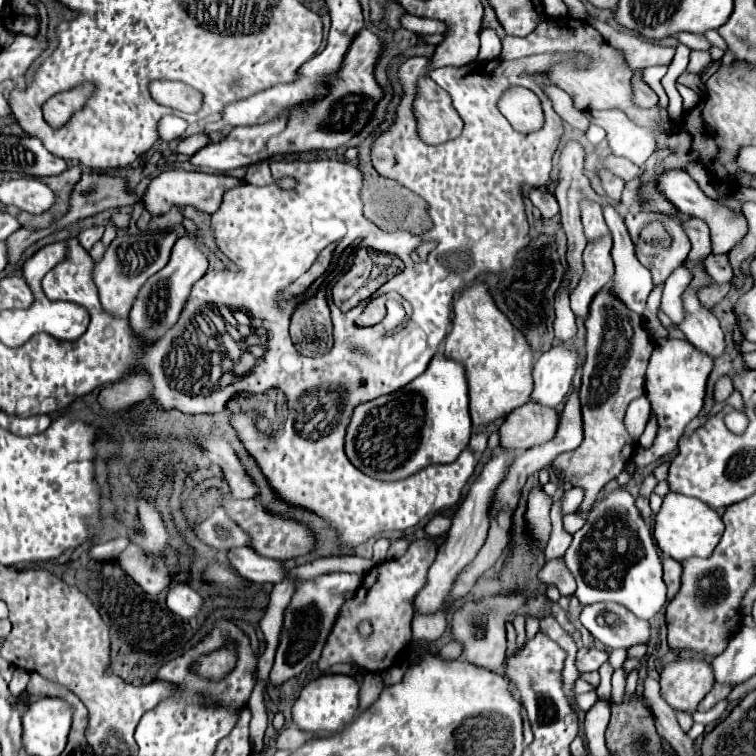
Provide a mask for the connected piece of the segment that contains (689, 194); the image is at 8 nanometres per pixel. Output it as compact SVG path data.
M666 171L660 177L660 189L664 195L668 195L668 199L678 207L680 213L706 221L706 225L710 227L710 239L712 239L714 253L730 253L734 247L740 247L742 239L748 233L748 221L742 211L730 209L730 207L718 203L716 199L710 199L708 195L704 195L704 191L698 187L698 183L684 171Z

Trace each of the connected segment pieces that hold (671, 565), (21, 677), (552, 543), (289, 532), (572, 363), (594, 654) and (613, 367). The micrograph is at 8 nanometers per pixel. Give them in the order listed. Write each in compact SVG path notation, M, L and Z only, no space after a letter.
M664 557L662 563L664 563L664 583L668 587L668 599L672 599L674 593L678 593L678 589L680 589L682 567L680 567L678 561L674 561L670 557Z
M16 669L14 671L14 677L12 677L12 681L8 683L8 689L10 689L10 693L14 695L14 697L18 697L24 689L26 689L26 685L28 685L28 679L30 679L30 675L26 673L26 671L22 671L22 669Z
M560 501L554 503L552 511L550 511L550 517L552 517L552 531L550 531L550 539L548 539L548 545L546 545L546 561L550 559L556 559L556 557L562 557L566 553L566 549L570 547L570 539L572 535L564 531L562 527L562 515L560 515Z
M246 499L246 501L226 501L224 509L228 513L228 517L250 537L250 547L264 557L272 557L272 559L290 559L290 557L300 557L306 551L310 551L314 539L310 529L306 529L304 525L296 523L296 521L288 521L276 515L270 515L258 501L254 499Z
M564 343L554 345L550 351L540 355L532 367L534 389L530 401L544 407L556 407L570 393L574 369L578 363L578 349L568 349Z
M596 647L592 649L580 649L578 651L578 657L576 657L576 667L580 673L586 673L586 671L594 671L598 669L604 661L608 659L608 653L606 651L600 651Z
M602 289L594 297L590 315L586 319L586 329L586 365L582 367L584 375L580 387L584 441L578 449L558 455L558 459L554 459L550 467L558 481L568 481L584 491L584 499L578 507L578 511L584 513L592 509L598 491L610 479L622 473L624 465L634 453L634 441L624 427L624 413L632 399L644 395L642 387L646 363L654 347L642 325L642 317L626 309L624 303L608 293L608 289Z

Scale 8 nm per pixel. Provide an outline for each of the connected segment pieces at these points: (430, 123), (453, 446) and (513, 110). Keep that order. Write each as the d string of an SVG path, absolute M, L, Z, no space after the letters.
M430 77L418 79L412 113L418 123L418 137L428 145L440 145L462 133L462 119L452 107L452 99Z
M436 355L428 369L408 383L404 389L398 389L390 395L378 397L374 401L362 403L354 409L352 421L346 433L346 455L354 467L364 475L378 481L400 481L432 463L452 463L468 447L470 439L470 415L468 415L468 383L464 377L464 367Z
M510 87L498 101L500 113L520 133L534 133L544 125L544 111L540 97L526 87Z

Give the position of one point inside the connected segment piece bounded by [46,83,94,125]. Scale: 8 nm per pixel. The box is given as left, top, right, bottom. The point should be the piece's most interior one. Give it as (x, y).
(59, 108)

